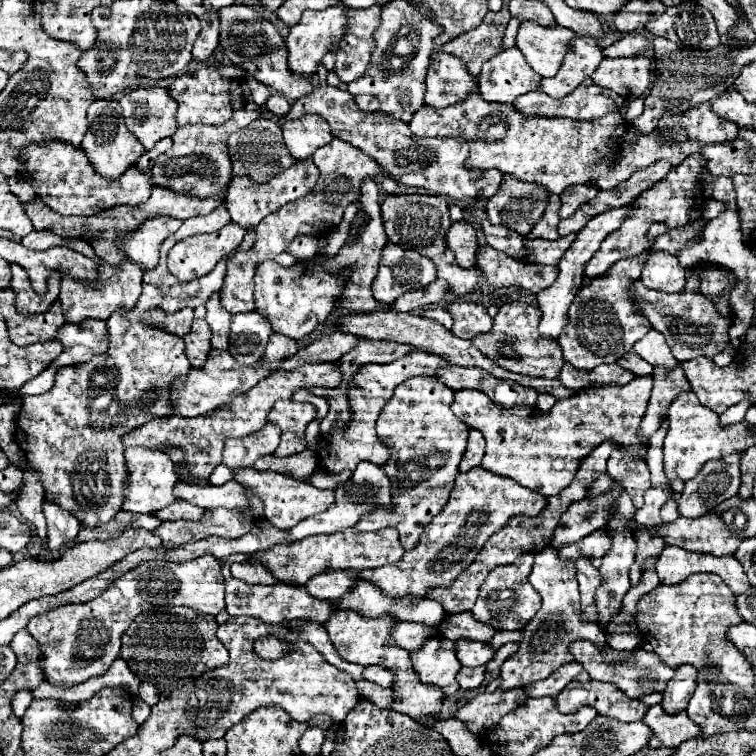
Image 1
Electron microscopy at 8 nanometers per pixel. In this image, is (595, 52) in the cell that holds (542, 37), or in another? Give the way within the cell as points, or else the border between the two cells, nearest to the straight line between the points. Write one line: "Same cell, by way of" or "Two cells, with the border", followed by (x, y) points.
Two cells, with the border (543, 79), (555, 76), (558, 73), (558, 70), (560, 69), (562, 62), (564, 61), (566, 52), (569, 50), (570, 42), (573, 41), (575, 35)

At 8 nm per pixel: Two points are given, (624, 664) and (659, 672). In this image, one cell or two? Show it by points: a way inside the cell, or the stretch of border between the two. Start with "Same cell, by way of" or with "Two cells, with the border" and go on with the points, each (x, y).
Same cell, by way of (639, 671)

